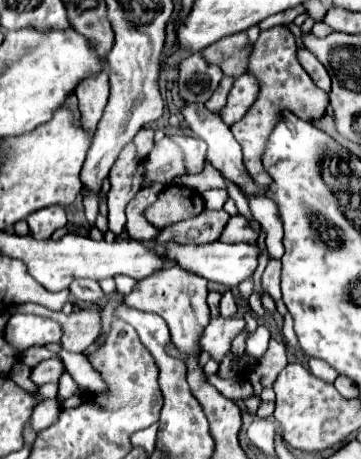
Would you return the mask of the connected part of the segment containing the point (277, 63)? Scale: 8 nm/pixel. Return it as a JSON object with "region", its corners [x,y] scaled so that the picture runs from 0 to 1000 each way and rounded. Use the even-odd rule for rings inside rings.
{"region":[[[762,57],[717,74],[701,113],[690,122],[684,157],[717,174],[717,205],[712,218],[695,227],[695,235],[679,244],[679,253],[640,275],[640,288],[673,322],[673,353],[684,379],[695,388],[745,388],[745,379],[723,362],[723,336],[729,336],[734,301],[745,296],[745,283],[756,283],[756,266],[767,266],[778,240],[801,235],[845,261],[873,261],[895,253],[895,244],[906,240],[911,214],[900,200],[889,200],[884,187],[873,187],[861,166],[834,148],[823,131],[817,78],[795,57]]]}

